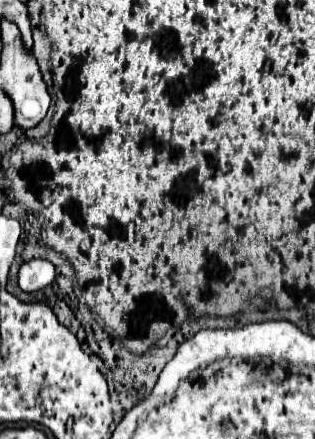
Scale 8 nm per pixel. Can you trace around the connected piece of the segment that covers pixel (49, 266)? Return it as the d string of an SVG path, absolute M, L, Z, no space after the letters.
M32 258L22 262L18 270L18 286L24 292L36 292L54 280L54 264L42 258Z

